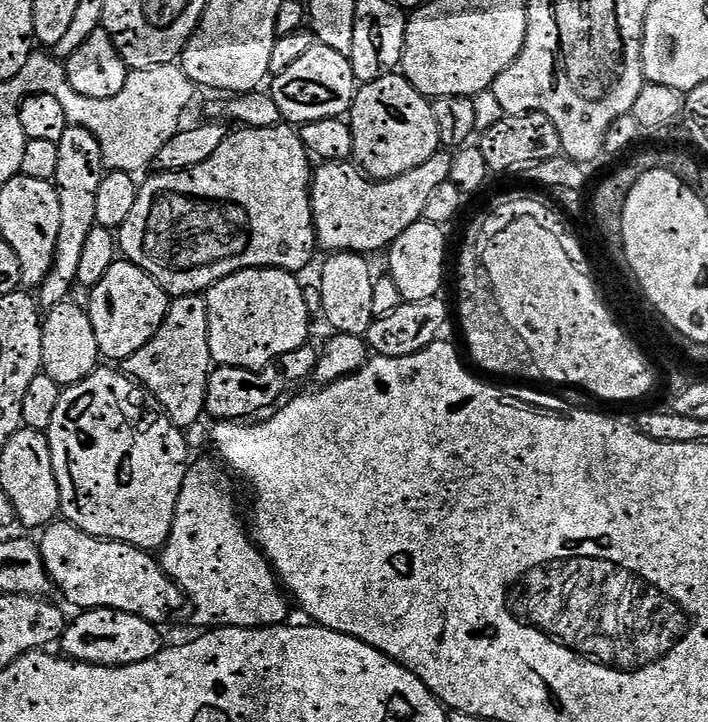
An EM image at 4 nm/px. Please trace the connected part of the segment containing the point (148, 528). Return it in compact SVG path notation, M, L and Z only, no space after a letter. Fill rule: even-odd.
M97 367L85 380L61 391L54 422L50 422L46 433L58 478L61 517L92 537L116 539L156 552L169 540L177 500L190 467L185 433L143 384L104 367Z

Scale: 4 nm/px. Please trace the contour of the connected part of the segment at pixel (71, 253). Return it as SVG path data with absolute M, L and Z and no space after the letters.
M70 126L62 134L58 144L58 170L56 171L56 193L62 206L62 226L58 230L58 246L54 254L54 262L50 274L38 285L38 300L45 309L55 304L63 304L69 299L68 291L76 284L78 262L82 258L82 245L90 230L97 227L95 211L99 184L106 173L102 150L98 146L98 138L90 134L90 130Z

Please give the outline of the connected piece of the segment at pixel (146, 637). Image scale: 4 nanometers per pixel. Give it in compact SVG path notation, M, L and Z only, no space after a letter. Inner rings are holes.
M90 608L79 613L76 621L69 623L62 637L63 655L69 660L82 660L86 664L105 664L117 668L119 664L137 664L163 652L166 641L153 621L122 610Z

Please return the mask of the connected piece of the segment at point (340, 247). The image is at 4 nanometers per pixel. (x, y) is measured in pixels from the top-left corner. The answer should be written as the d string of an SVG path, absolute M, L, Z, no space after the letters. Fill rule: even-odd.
M330 170L328 180L313 171L312 174L312 222L316 225L316 243L325 253L339 251L369 254L387 249L411 224L419 222L416 217L416 172L410 170L392 180L376 180L376 186L356 182L356 176L338 176Z

